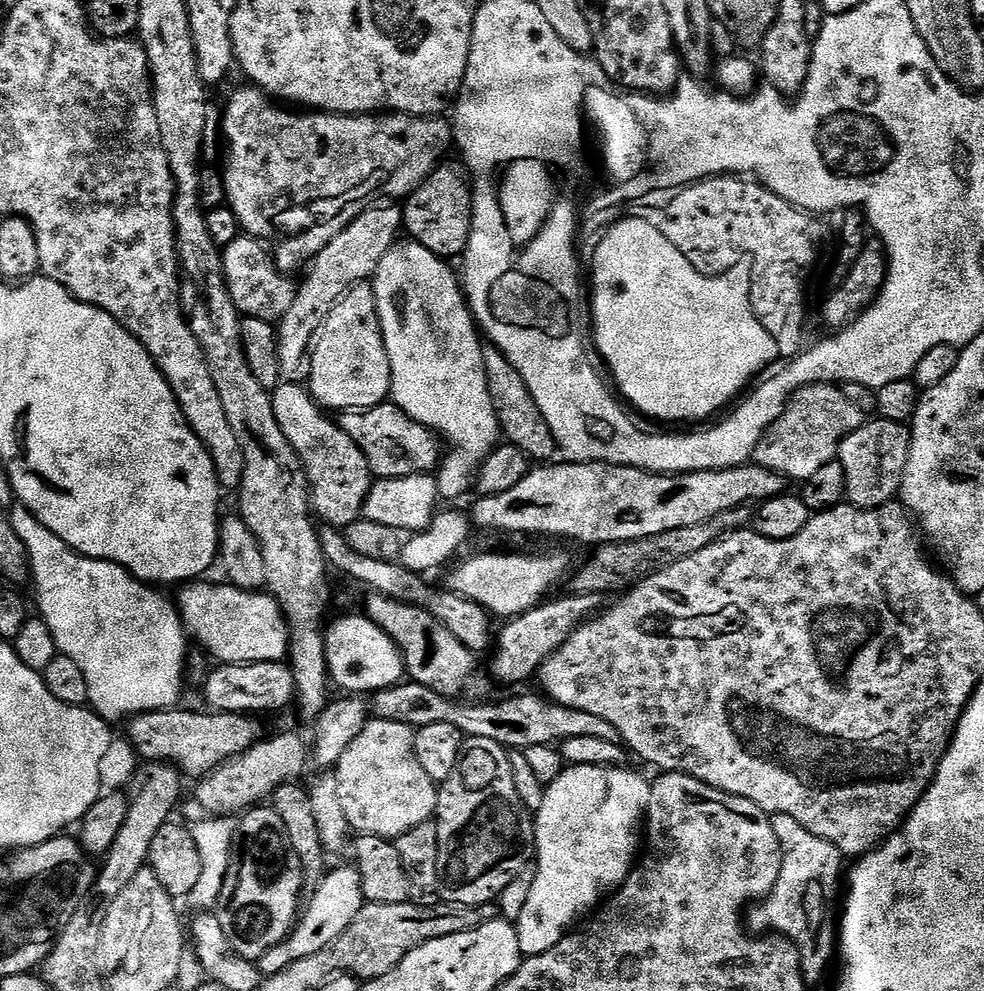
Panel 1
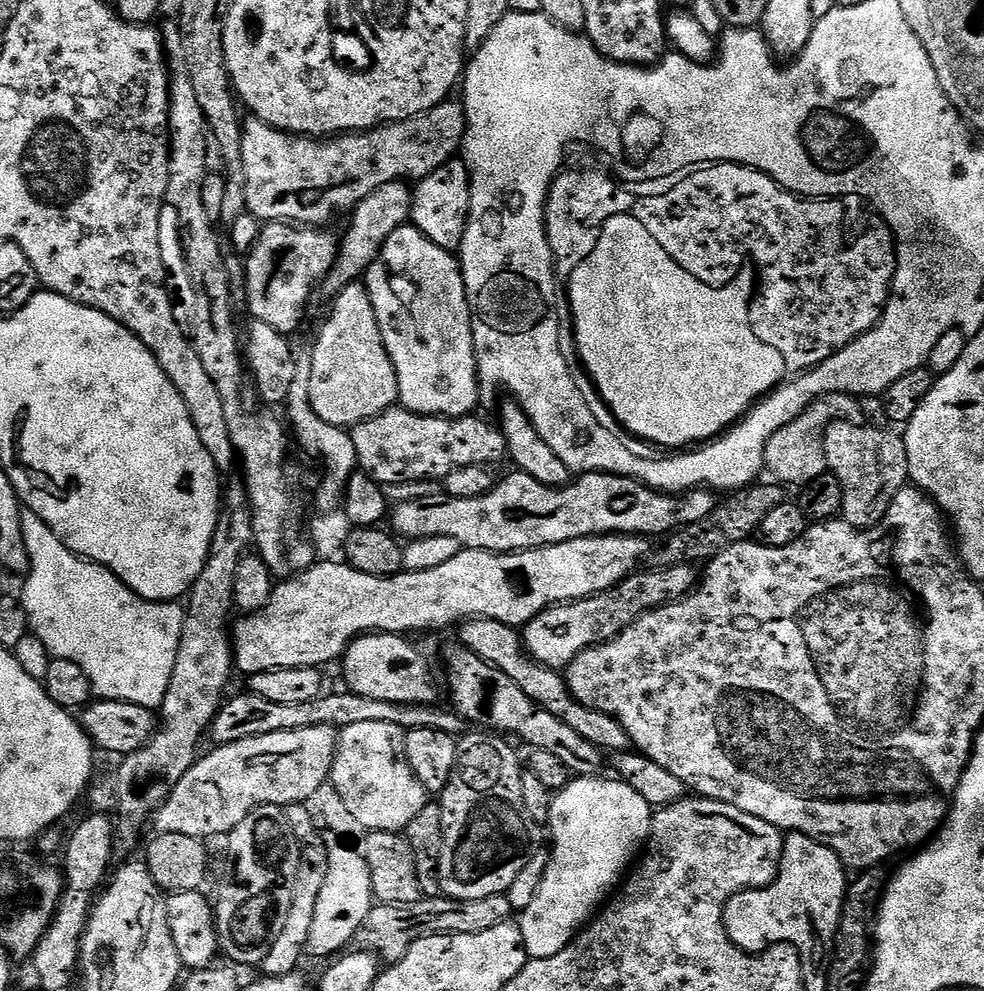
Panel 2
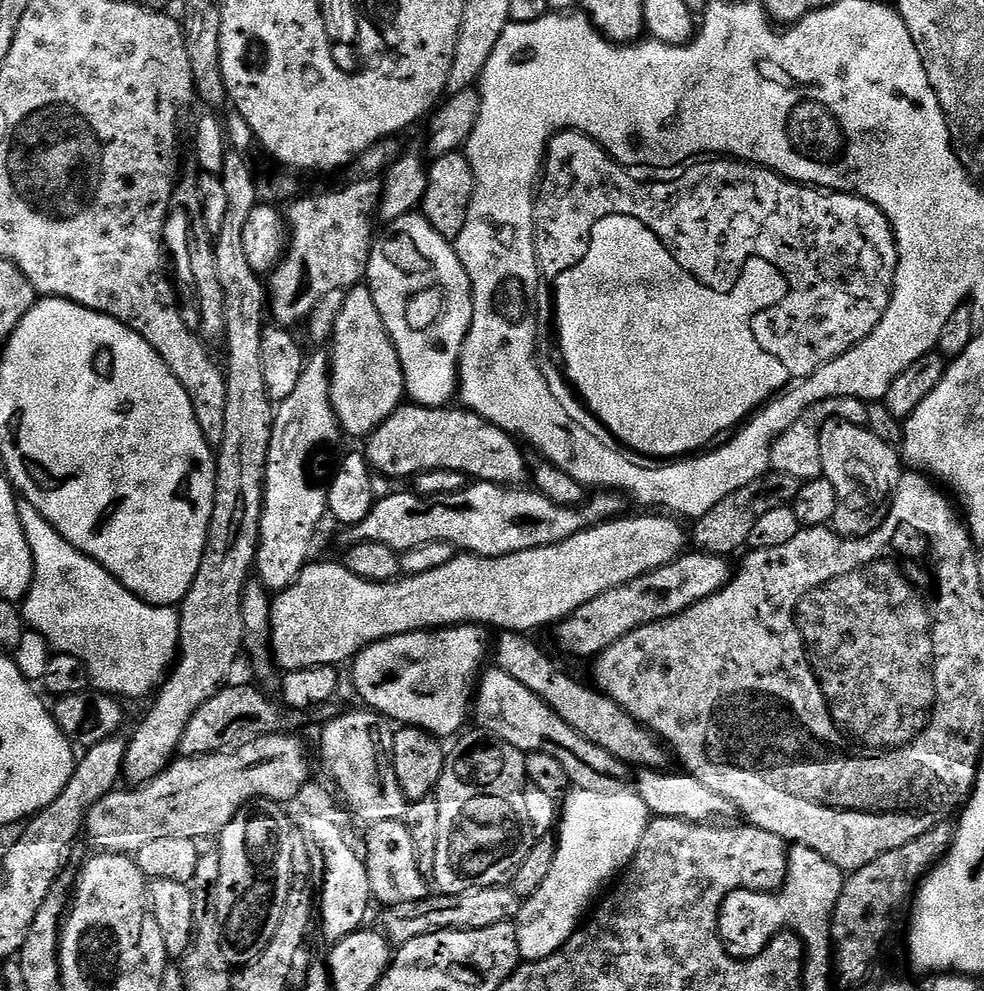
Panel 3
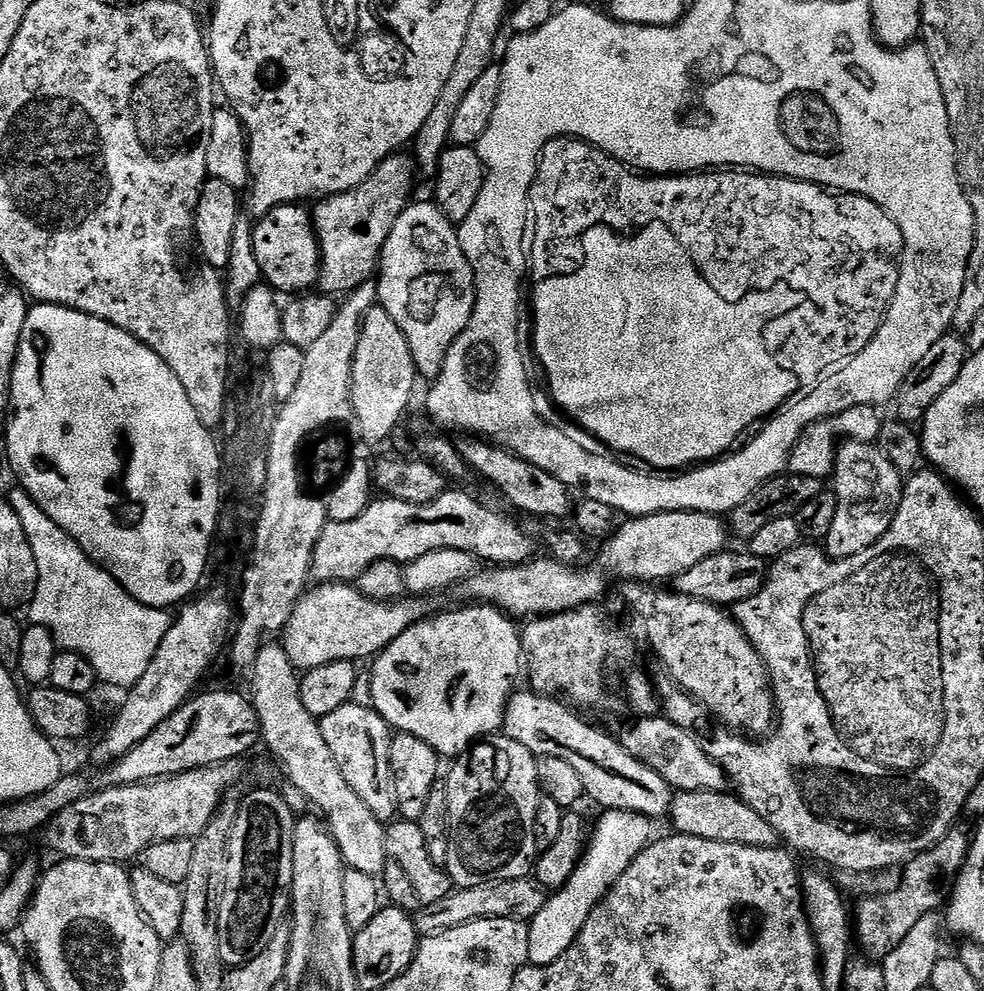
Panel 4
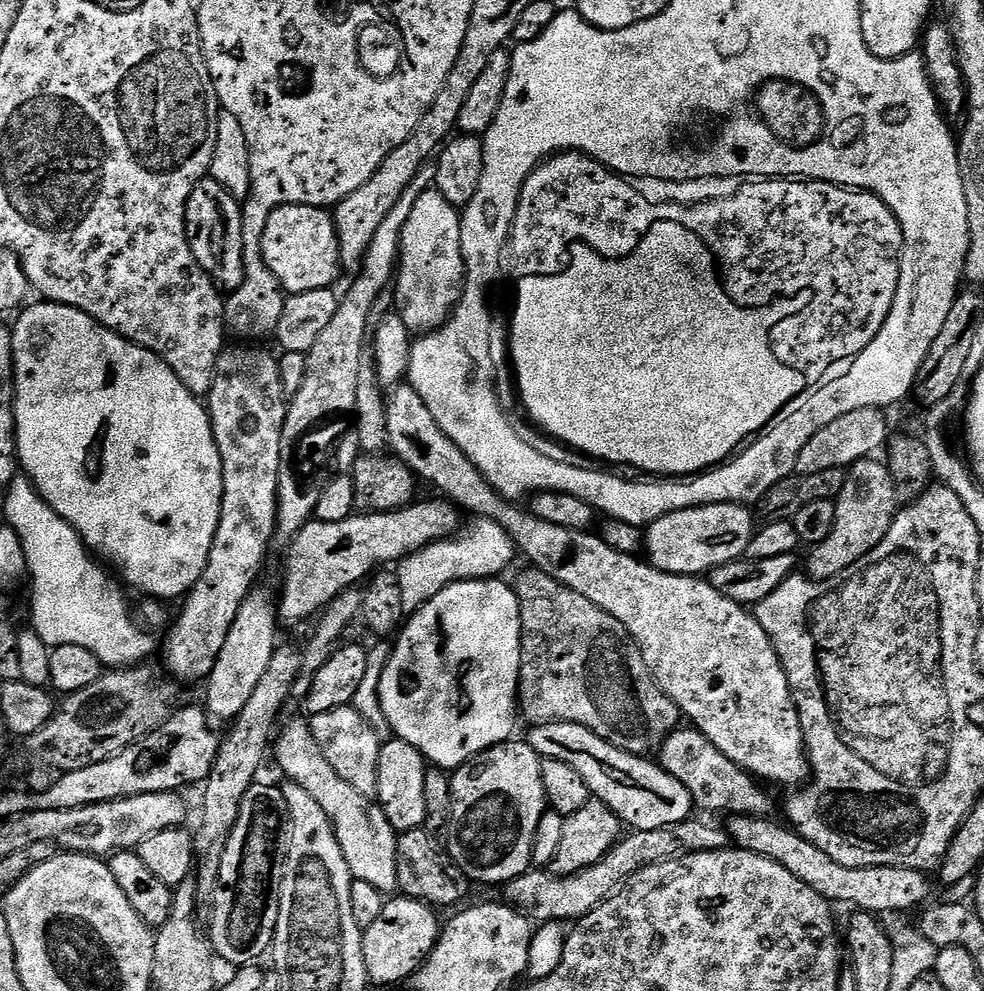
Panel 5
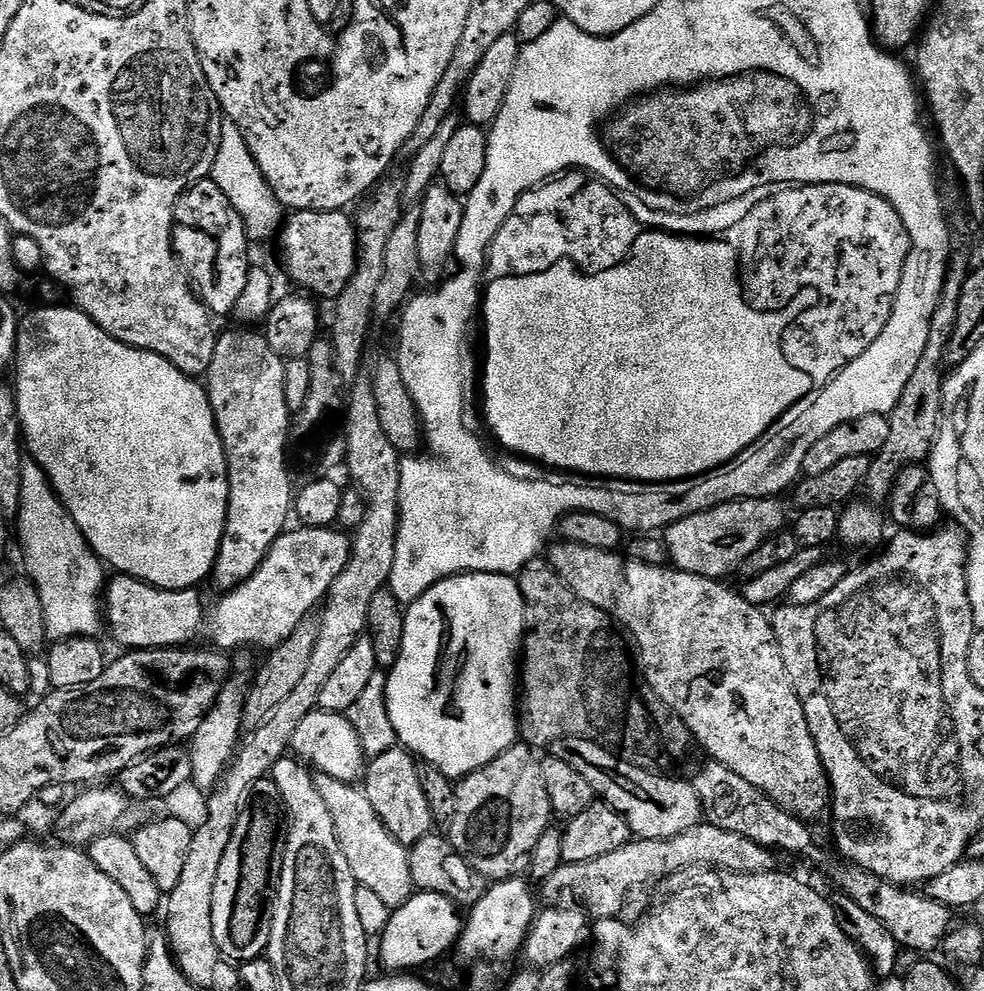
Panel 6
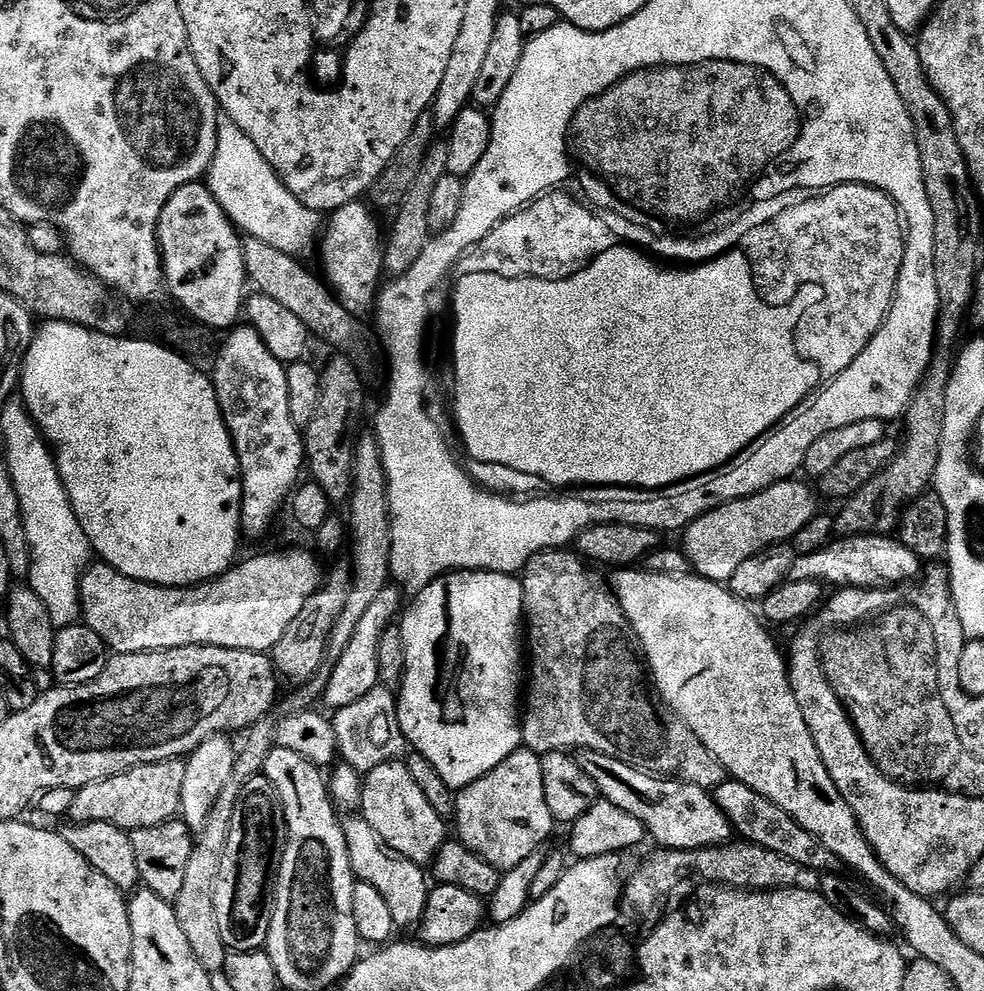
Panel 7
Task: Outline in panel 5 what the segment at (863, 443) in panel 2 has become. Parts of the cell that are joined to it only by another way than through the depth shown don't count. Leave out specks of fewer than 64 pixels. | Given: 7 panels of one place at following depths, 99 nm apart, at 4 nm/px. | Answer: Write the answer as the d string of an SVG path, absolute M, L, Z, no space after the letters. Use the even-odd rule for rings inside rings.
M876 458L860 460L847 469L844 485L835 499L834 526L828 537L809 551L812 553L808 556L806 572L811 579L829 580L842 574L842 570L866 558L866 554L886 538L898 511L898 501L891 470L887 463L878 461Z

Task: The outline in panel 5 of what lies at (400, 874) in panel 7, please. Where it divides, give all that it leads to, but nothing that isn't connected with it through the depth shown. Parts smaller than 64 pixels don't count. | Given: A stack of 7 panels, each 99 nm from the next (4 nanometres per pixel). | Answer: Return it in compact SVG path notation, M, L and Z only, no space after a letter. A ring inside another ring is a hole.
M307 719L286 720L283 721L274 740L274 760L276 756L277 766L288 775L287 779L291 783L302 786L302 790L306 790L306 794L310 794L310 798L314 798L314 802L318 802L318 806L322 806L322 810L326 810L326 818L330 818L330 822L334 826L338 846L342 846L342 858L346 858L346 866L350 866L352 879L366 882L369 886L374 886L374 890L385 894L395 893L400 887L398 850L396 849L398 833L390 826L384 809L366 794L358 794L358 790L354 790L354 786L350 786L350 782L342 782L338 770L334 770L334 766L330 766L330 758L326 758L326 754L322 754L322 746L318 746L318 738L314 738L311 723Z

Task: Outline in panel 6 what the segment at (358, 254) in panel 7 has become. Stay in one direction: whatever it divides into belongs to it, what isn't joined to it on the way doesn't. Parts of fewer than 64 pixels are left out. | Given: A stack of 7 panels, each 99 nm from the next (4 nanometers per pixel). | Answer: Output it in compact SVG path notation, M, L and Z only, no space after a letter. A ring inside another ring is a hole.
M344 210L293 211L289 216L292 217L283 221L278 233L280 256L284 259L284 268L288 271L289 278L294 283L301 284L305 288L303 291L313 297L340 296L356 269L356 225L353 217Z

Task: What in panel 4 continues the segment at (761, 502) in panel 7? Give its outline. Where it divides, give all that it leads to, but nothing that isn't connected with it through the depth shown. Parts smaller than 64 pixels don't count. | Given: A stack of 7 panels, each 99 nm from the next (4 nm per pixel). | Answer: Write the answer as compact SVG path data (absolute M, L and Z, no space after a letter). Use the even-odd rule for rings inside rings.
M663 512L653 516L628 518L617 527L611 536L599 545L600 562L612 576L622 576L626 582L656 582L652 580L675 581L677 576L686 574L693 566L698 566L702 558L718 554L729 547L727 525L719 515L710 512Z

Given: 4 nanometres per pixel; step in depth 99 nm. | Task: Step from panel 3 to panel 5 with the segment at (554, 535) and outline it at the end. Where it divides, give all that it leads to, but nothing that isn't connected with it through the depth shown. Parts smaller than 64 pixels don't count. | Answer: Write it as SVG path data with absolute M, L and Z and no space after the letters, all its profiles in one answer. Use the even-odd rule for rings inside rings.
M436 499L440 500L432 500L429 504L413 502L396 511L353 514L342 522L322 522L315 518L309 520L308 525L286 548L288 557L284 560L284 589L278 592L279 619L311 621L324 611L335 596L355 589L359 580L367 581L381 566L392 566L395 560L397 563L403 561L405 556L417 555L423 548L435 544L437 540L453 539L461 531L461 509L447 499Z

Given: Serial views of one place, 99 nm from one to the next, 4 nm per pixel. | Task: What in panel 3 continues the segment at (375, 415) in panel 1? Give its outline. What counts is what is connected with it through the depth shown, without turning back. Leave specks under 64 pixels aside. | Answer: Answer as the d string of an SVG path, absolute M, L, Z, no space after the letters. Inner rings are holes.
M401 403L367 437L366 444L369 465L384 476L415 478L421 472L458 471L467 478L505 486L523 485L530 476L528 456L519 448L517 437L463 406L424 408Z

